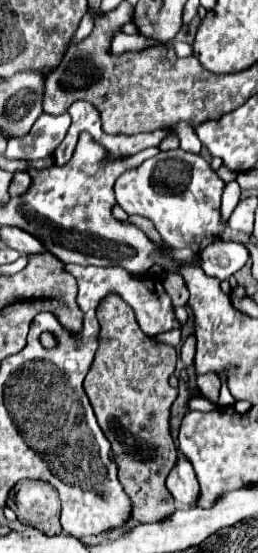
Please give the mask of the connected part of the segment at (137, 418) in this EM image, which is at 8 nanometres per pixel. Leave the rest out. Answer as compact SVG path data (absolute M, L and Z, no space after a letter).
M108 295L100 303L98 323L100 323L100 347L92 363L92 369L84 379L84 389L94 407L98 425L112 445L112 457L116 459L118 465L120 483L132 503L132 519L140 523L154 523L174 511L174 499L166 489L166 475L174 467L178 455L168 425L170 407L178 395L178 388L170 387L168 383L178 361L176 349L146 337L136 323L134 311L118 295Z

